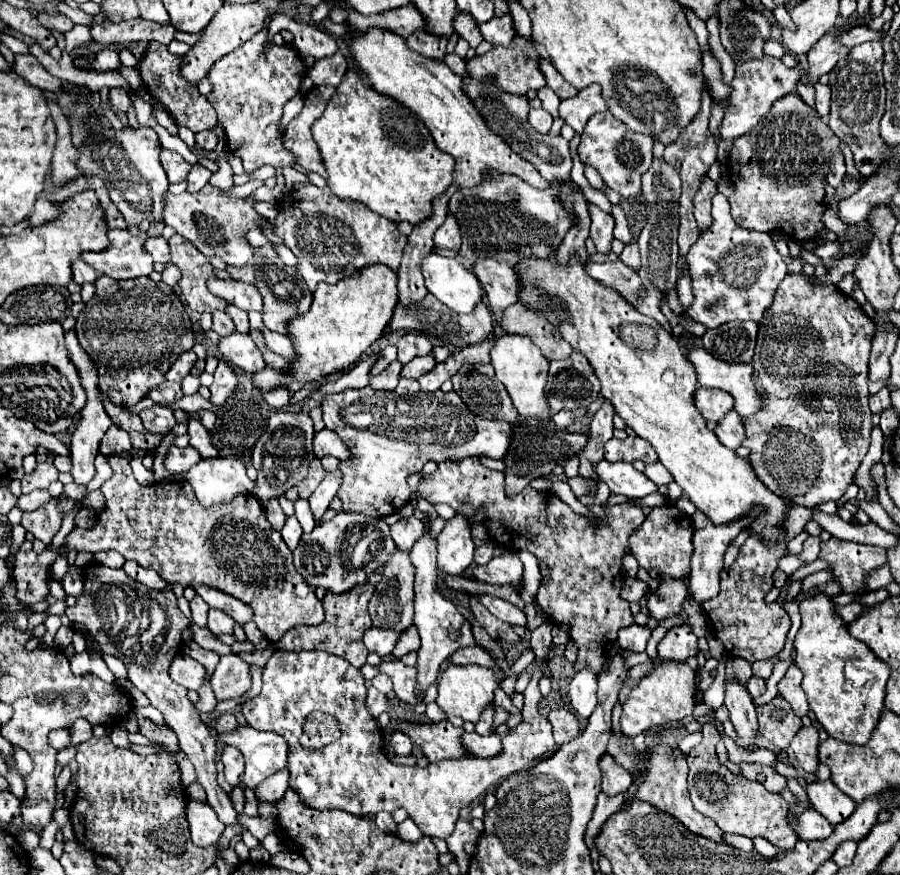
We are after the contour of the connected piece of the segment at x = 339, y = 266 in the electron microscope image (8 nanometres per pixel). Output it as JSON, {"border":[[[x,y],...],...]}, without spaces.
{"border":[[[306,185],[302,189],[286,193],[280,199],[280,203],[276,205],[276,209],[278,209],[278,215],[272,219],[274,233],[296,255],[296,259],[298,259],[296,271],[312,291],[316,289],[318,283],[338,283],[340,279],[356,277],[364,267],[378,265],[378,263],[398,271],[400,259],[402,259],[402,249],[406,245],[406,235],[402,235],[398,231],[394,221],[370,211],[366,205],[352,201],[352,199],[338,199],[338,197],[334,197],[334,193],[328,187],[318,189],[314,185]]]}

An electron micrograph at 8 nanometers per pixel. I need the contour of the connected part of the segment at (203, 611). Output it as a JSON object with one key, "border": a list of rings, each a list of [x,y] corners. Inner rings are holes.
{"border":[[[196,595],[190,601],[190,611],[192,611],[192,621],[200,627],[206,627],[206,615],[208,615],[208,607],[206,603],[200,599],[200,595]]]}

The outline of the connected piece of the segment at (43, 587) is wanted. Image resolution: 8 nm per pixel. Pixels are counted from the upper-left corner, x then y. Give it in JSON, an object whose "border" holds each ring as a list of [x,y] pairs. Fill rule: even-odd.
{"border":[[[50,547],[44,553],[18,551],[14,559],[14,583],[18,599],[24,599],[26,605],[44,601],[48,595],[48,567],[58,557],[58,551]]]}

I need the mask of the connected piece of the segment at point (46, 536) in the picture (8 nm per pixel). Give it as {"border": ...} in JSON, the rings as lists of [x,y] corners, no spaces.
{"border":[[[50,499],[50,503],[42,505],[36,511],[22,513],[22,527],[34,535],[34,539],[40,539],[42,543],[50,545],[52,537],[58,533],[62,525],[62,515],[58,511],[56,499]]]}

